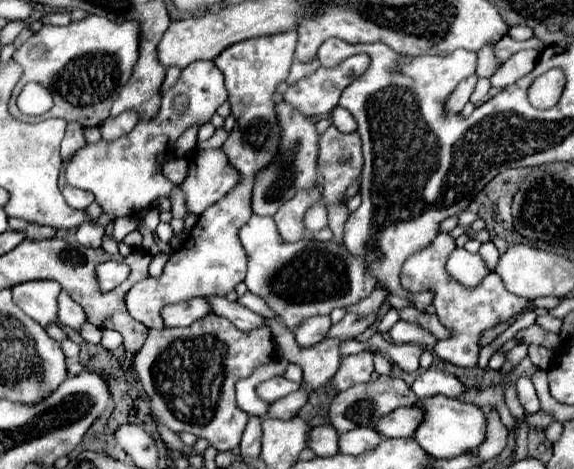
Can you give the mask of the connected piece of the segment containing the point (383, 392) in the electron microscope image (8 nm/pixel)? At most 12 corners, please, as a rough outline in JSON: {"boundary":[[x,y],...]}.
{"boundary":[[375,377],[339,393],[329,423],[339,433],[375,427],[417,401],[403,379]]}

